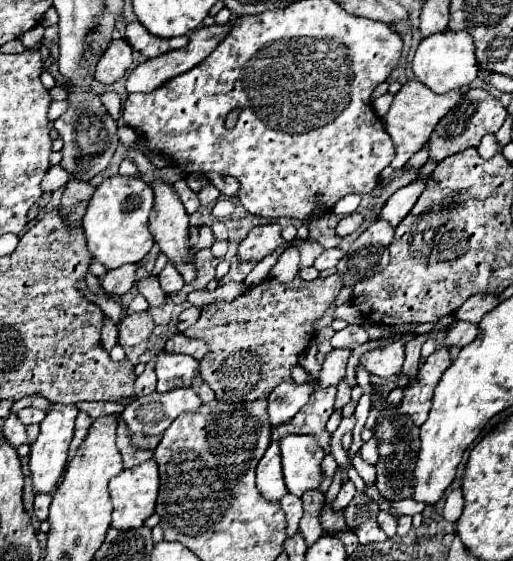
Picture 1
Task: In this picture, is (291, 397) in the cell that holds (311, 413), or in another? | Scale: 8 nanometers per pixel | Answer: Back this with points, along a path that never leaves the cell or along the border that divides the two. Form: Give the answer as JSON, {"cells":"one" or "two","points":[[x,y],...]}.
{"cells":"two","points":[[272,428],[281,425],[282,422],[290,421],[294,414],[297,414],[301,407],[307,404],[314,390]]}

